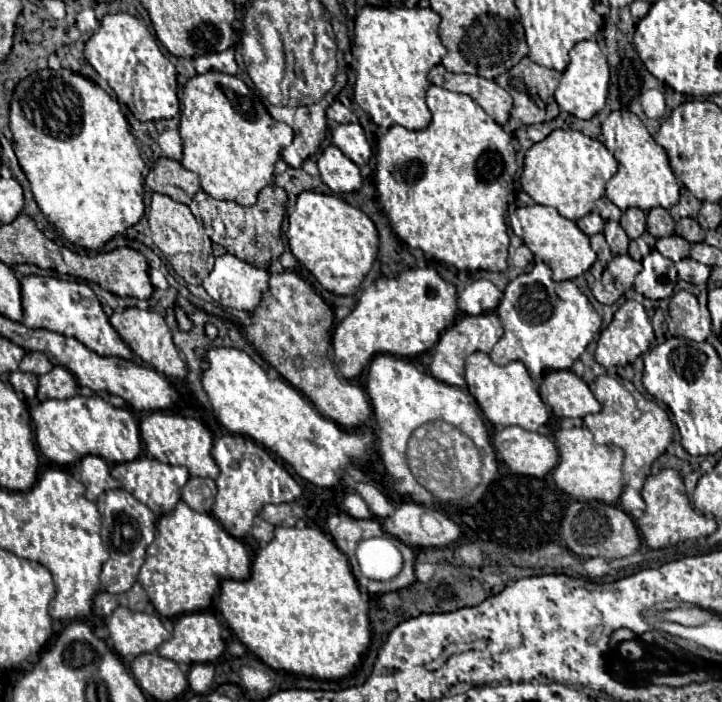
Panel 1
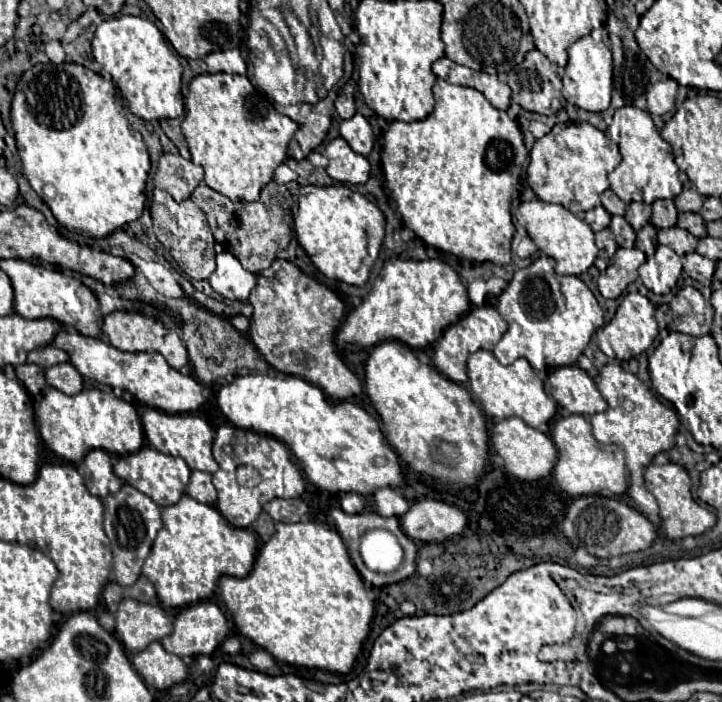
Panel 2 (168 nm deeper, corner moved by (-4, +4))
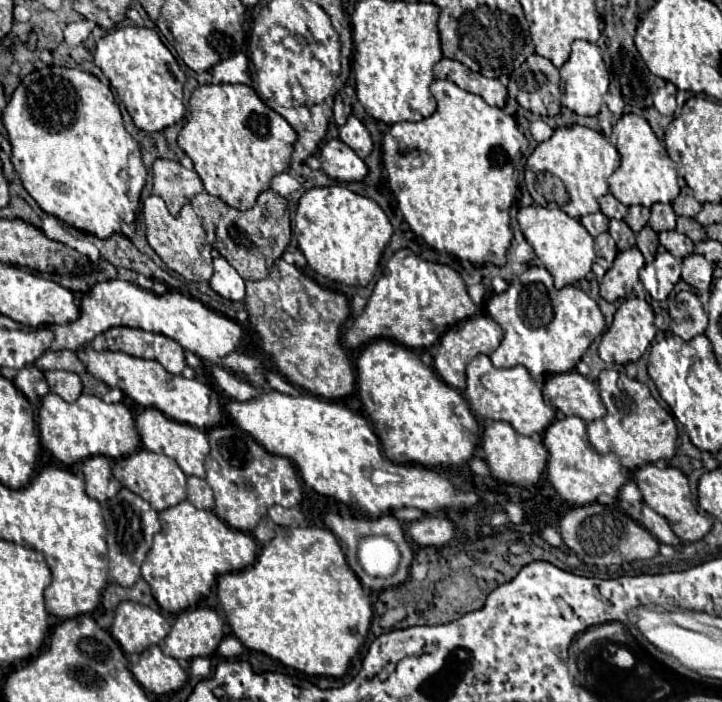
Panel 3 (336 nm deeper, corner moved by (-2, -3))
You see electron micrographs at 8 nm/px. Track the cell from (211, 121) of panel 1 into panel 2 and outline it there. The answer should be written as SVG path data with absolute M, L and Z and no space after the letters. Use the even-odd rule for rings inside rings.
M200 74L190 82L188 98L186 98L186 118L182 122L182 134L188 142L188 150L192 154L192 162L204 168L204 182L228 196L230 200L254 202L260 196L260 190L272 180L272 174L278 164L286 160L286 148L298 124L288 116L280 114L274 104L256 90L246 76L240 74Z

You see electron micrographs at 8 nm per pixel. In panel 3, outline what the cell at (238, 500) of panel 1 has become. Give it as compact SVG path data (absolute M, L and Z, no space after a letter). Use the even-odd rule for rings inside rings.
M220 425L208 431L210 453L206 457L206 481L214 491L214 513L232 529L254 531L256 523L272 505L294 507L302 501L302 489L294 465L280 455L268 453L236 425Z

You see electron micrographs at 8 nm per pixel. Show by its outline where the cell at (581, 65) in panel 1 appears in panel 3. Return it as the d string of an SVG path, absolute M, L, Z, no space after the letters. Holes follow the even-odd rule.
M574 41L572 55L560 69L562 77L562 105L576 115L598 115L604 105L604 95L608 91L608 69L602 61L600 49L590 41Z

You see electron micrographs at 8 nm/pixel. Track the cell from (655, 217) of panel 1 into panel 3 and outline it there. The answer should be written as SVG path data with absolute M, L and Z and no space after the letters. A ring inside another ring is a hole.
M656 203L656 205L652 207L652 215L650 215L648 225L650 225L656 233L660 233L660 231L672 231L674 225L676 225L676 215L674 215L672 205Z

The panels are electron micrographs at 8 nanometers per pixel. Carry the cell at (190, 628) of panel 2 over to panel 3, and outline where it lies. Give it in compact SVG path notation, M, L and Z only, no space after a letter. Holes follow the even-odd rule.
M212 609L182 611L176 617L170 635L162 641L162 653L188 661L194 657L210 657L224 637L222 627L224 621Z

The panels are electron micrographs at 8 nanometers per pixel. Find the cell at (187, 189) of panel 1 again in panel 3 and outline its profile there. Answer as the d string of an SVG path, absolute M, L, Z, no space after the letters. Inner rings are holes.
M156 159L152 171L154 171L154 195L164 199L174 217L196 193L204 191L198 173L194 169L182 167L178 161Z

